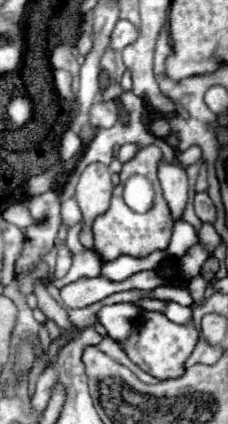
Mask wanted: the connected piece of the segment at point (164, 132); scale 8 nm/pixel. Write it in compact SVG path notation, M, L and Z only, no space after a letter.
M155 119L155 121L149 123L149 131L151 131L155 137L165 139L165 137L169 137L171 127L169 127L169 121L167 121L167 119Z

